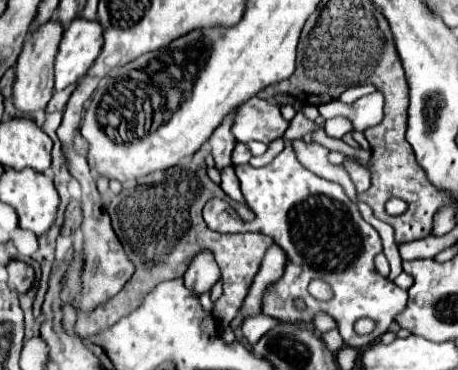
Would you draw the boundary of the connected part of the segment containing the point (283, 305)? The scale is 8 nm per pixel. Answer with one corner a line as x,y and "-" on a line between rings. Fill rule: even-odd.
286,146
268,166
236,166
236,176
240,180
240,190
246,204
256,212
256,220
243,221
227,201
218,198
208,200
202,216
208,228
216,232
262,232
286,252
288,262
284,274
274,286
268,286
268,292
264,292
260,312
278,320
306,324
312,322
318,312
326,312
336,320
344,342
352,348
366,348
376,338
380,338
394,322
396,314
404,310
408,302
408,292
398,288
388,278
380,276
374,268
374,256
382,252
380,236
360,216
358,206
348,200
344,190
338,184
322,180
306,170
296,160
292,146
-
346,252
348,262
344,260
-
314,278
320,278
332,286
332,300
320,302
308,294
308,284
-
296,298
302,298
306,302
304,312
294,308
-
358,318
372,318
376,322
376,328
370,332
370,336
358,336
354,332
352,326

